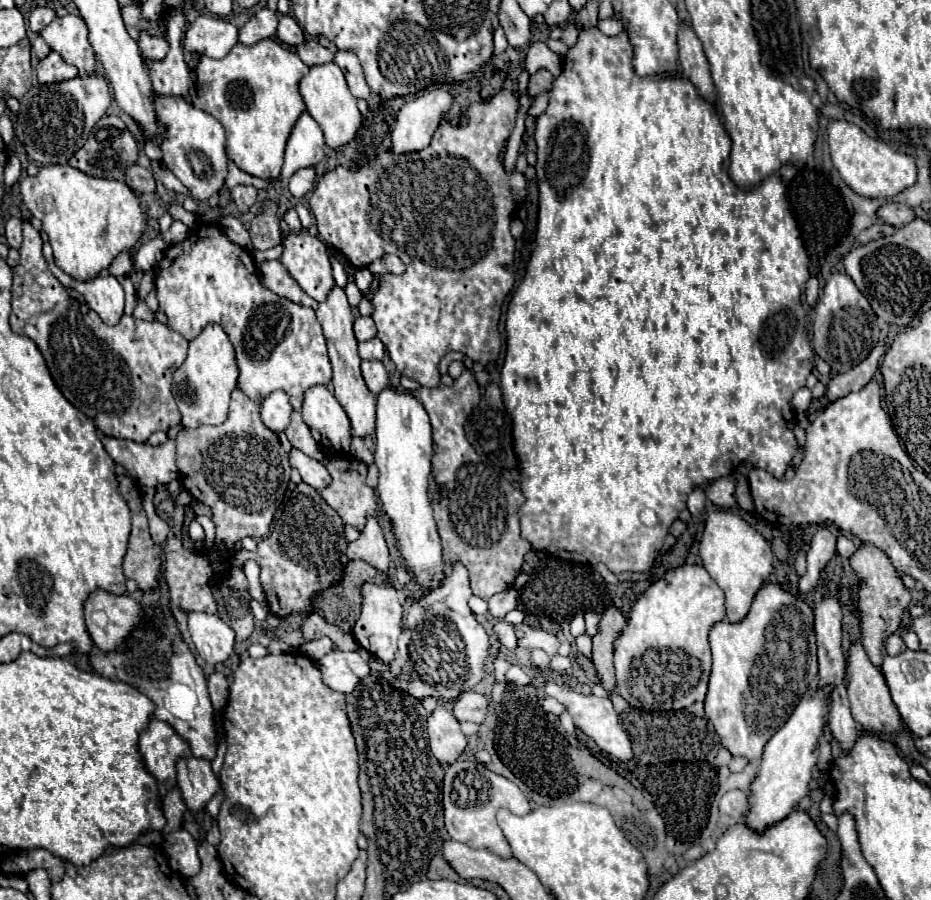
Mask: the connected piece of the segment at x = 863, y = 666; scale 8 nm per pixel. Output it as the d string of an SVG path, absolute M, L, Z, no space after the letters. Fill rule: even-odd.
M852 641L850 649L848 649L846 675L848 675L848 701L850 701L854 721L872 733L896 733L896 731L900 731L900 727L902 727L900 713L890 697L888 685L886 685L882 673L870 663L868 655L864 653L862 643L858 643L858 641Z

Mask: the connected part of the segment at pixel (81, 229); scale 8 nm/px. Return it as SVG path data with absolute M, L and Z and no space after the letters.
M68 165L42 167L36 177L26 177L20 183L20 195L30 213L42 221L42 229L54 251L54 263L76 281L90 281L98 277L100 271L108 269L116 255L132 253L148 227L148 209L142 205L138 193L134 193L124 181L90 177Z

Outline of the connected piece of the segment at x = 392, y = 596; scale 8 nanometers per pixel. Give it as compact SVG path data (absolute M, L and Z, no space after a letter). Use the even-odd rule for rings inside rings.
M366 583L362 587L362 597L364 597L362 615L356 621L352 635L358 641L358 645L362 645L370 655L388 663L394 659L394 653L396 653L396 639L402 631L402 605L408 599L408 591L398 591L392 585L378 587L378 585Z

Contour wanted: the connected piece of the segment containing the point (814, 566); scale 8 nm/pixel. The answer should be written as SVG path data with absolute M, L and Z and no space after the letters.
M818 529L816 535L810 541L810 549L808 549L808 569L806 575L800 579L800 593L810 591L818 579L820 579L820 571L826 567L826 563L834 557L836 553L836 537L834 533L830 533L828 529Z

